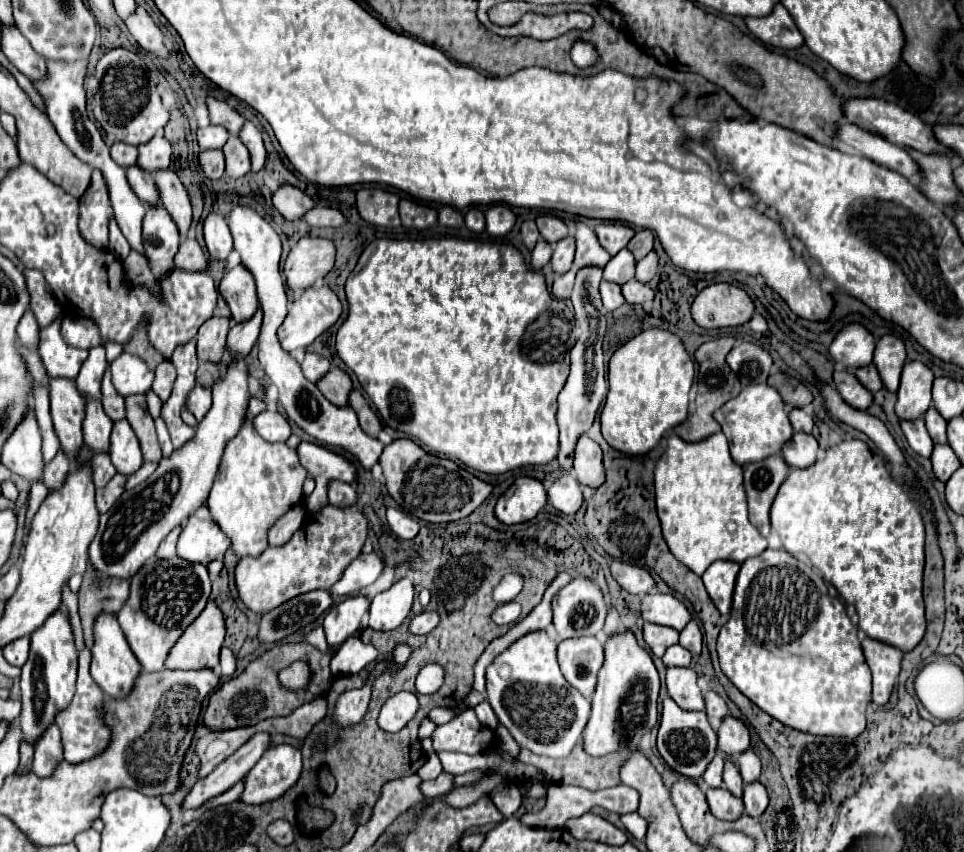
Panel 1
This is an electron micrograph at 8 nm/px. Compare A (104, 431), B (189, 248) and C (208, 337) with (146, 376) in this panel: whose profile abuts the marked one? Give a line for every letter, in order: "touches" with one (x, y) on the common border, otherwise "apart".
A: apart
B: apart
C: apart

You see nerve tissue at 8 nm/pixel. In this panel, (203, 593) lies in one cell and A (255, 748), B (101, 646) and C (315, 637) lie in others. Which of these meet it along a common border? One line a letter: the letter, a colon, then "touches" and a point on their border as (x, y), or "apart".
A: apart
B: touches (128, 642)
C: apart

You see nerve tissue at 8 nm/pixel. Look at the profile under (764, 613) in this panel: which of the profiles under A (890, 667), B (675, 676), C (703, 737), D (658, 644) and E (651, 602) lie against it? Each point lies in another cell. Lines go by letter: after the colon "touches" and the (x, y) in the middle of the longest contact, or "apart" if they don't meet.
A: touches (870, 670)
B: apart
C: apart
D: apart
E: apart

